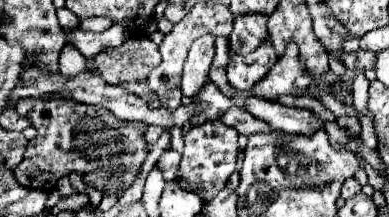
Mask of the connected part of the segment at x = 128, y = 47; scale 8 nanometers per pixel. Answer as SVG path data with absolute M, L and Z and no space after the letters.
M146 36L142 38L128 38L122 46L118 48L110 48L108 52L100 52L96 56L96 62L88 60L88 70L92 68L98 68L100 70L100 76L108 82L108 84L114 84L114 86L120 86L120 88L128 88L132 94L140 96L142 100L146 100L146 104L150 108L160 108L160 100L158 96L148 88L146 84L146 78L148 74L160 64L160 50L158 50L158 44L154 44L152 40L148 40Z

